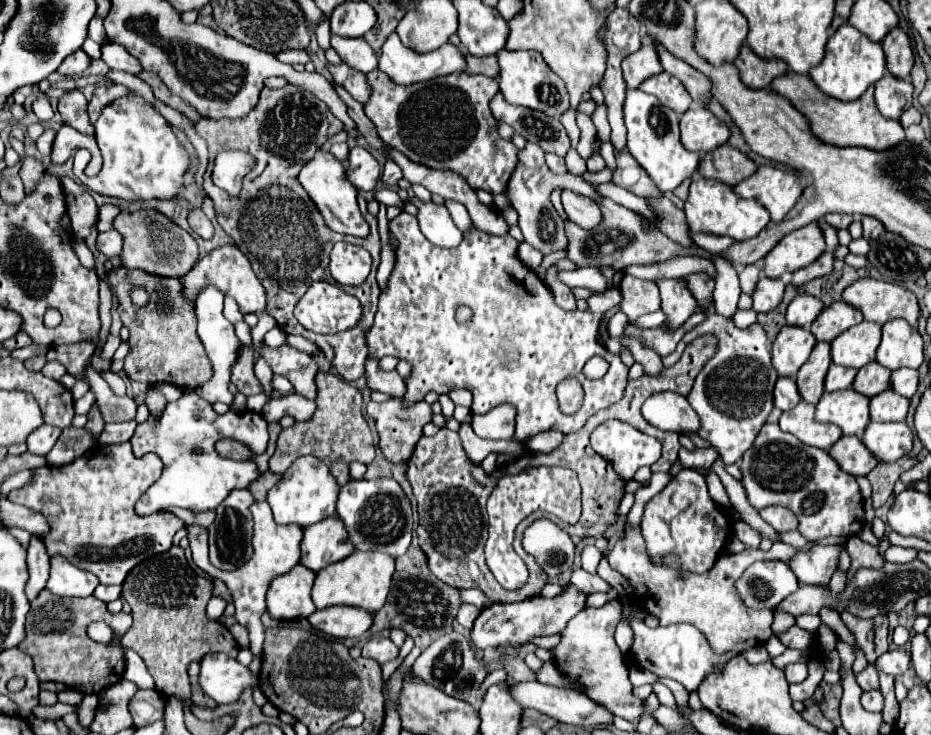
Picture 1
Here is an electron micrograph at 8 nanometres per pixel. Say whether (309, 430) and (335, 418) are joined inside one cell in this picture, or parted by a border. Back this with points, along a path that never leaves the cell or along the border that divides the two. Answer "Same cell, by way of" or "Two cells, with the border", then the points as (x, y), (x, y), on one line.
Same cell, by way of (321, 420)

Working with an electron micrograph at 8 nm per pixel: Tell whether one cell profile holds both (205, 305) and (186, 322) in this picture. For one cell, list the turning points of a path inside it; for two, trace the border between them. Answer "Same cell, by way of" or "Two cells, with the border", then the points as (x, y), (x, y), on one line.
Two cells, with the border (194, 301), (198, 337), (202, 340), (208, 359), (210, 359), (213, 367), (212, 378), (195, 390)

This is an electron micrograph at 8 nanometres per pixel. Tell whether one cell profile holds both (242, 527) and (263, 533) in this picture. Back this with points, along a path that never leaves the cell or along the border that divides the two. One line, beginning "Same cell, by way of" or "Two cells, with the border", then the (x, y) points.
Two cells, with the border (207, 528), (211, 564), (215, 568), (223, 569), (224, 571), (239, 569), (253, 555), (252, 537), (254, 520), (251, 506), (255, 502)

